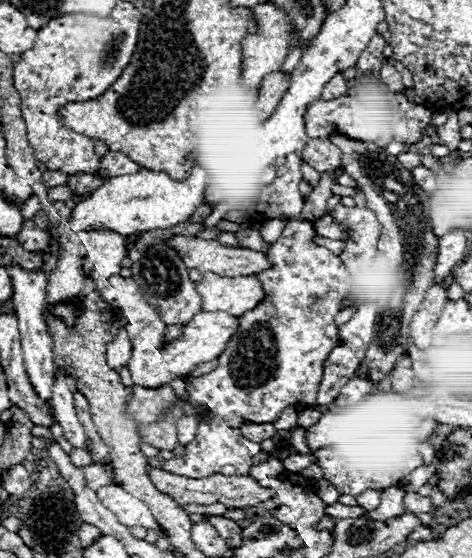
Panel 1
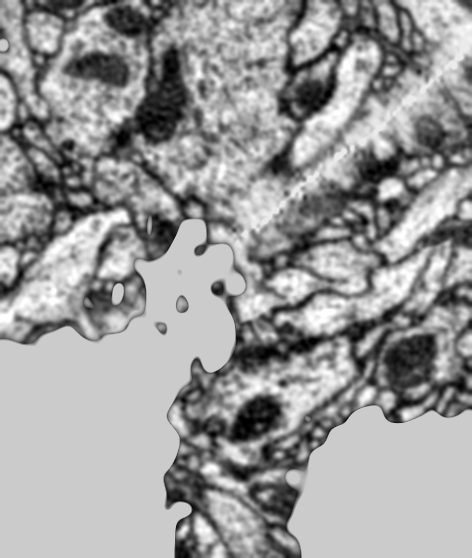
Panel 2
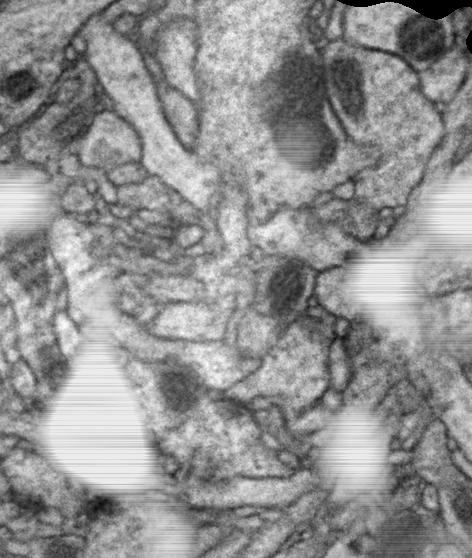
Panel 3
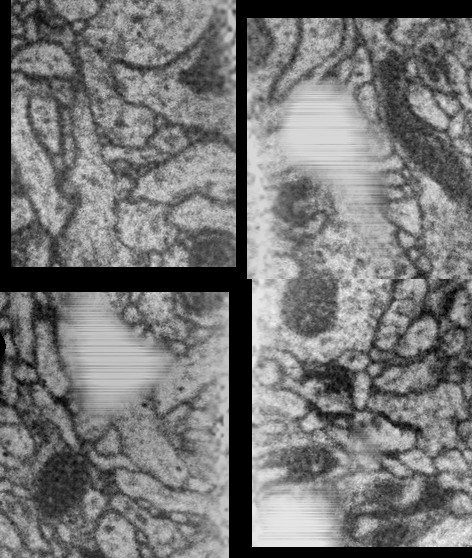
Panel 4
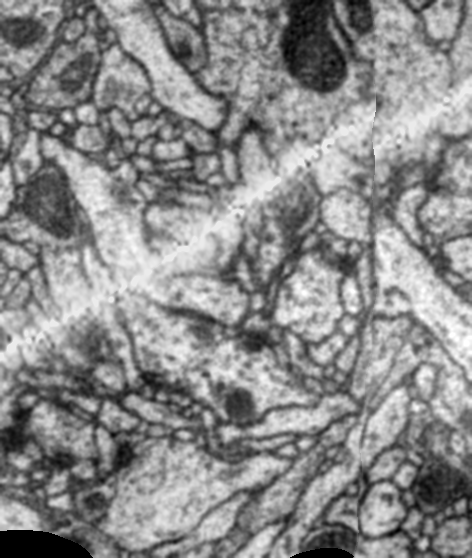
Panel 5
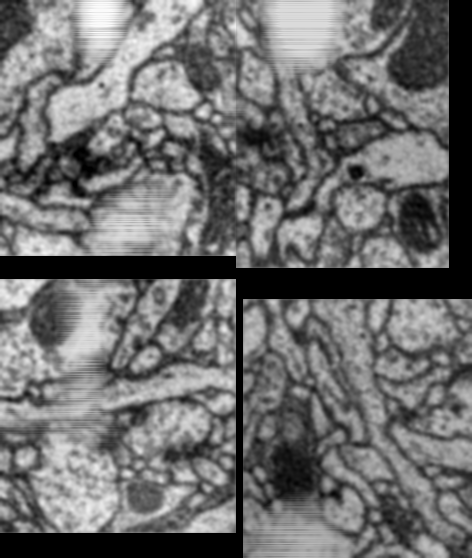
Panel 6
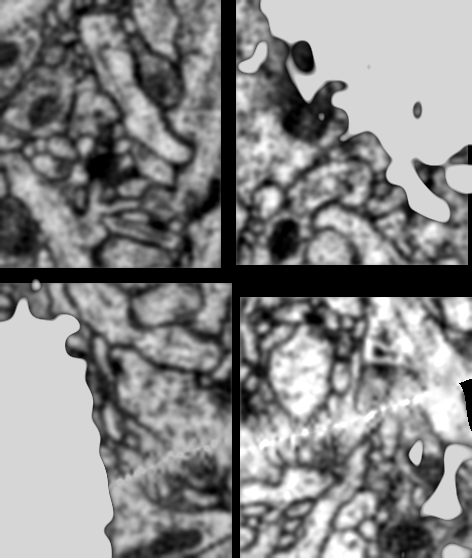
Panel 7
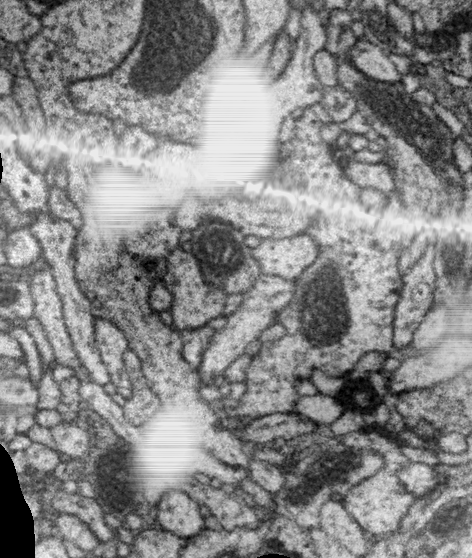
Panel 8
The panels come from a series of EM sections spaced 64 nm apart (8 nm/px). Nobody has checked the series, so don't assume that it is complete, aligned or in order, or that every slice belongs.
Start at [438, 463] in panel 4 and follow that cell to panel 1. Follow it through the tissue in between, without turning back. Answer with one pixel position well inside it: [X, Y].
[415, 504]

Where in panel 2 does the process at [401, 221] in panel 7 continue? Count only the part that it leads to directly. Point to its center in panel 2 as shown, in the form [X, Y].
[64, 220]

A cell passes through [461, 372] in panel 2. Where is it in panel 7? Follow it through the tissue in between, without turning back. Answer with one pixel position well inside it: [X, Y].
[4, 236]

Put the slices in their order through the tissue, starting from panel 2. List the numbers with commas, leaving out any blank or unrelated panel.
2, 7, 5, 3, 6, 1, 8, 4

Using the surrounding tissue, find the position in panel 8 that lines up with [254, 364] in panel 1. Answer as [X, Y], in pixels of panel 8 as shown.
[324, 323]

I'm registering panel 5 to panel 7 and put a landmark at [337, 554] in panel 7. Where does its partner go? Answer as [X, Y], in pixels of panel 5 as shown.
[379, 506]

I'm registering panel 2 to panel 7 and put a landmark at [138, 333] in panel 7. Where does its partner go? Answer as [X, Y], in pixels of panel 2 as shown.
[353, 302]

